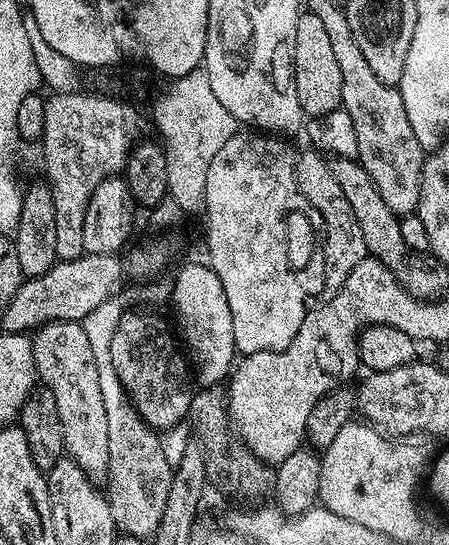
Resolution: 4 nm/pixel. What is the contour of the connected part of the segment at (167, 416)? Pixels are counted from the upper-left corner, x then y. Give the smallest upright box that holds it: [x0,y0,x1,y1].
[110,311,194,430]

